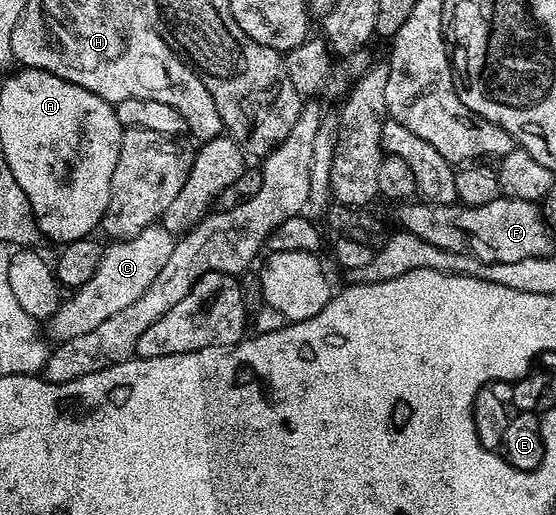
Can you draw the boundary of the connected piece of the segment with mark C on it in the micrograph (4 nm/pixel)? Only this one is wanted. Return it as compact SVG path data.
M155 223L148 226L140 235L130 237L127 241L117 239L111 240L102 250L100 267L96 270L96 275L84 283L84 287L73 290L58 306L57 311L48 318L50 325L49 336L55 342L76 339L76 335L85 335L87 331L93 331L95 327L100 327L100 323L105 323L112 319L124 307L129 307L131 303L136 303L144 291L152 284L152 279L160 275L164 263L168 263L174 250L175 234L163 229L161 224Z

